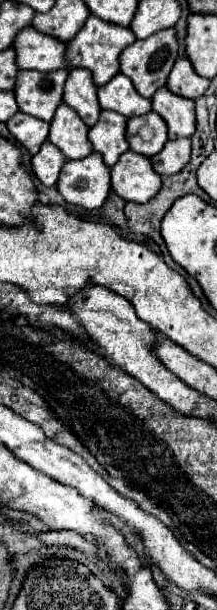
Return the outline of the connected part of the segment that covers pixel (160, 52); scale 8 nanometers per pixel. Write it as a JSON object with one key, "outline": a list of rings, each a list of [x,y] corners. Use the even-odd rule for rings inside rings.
{"outline":[[[163,29],[159,33],[153,33],[151,37],[147,39],[141,39],[141,41],[135,41],[133,45],[129,45],[121,55],[119,55],[119,63],[121,63],[121,73],[127,75],[135,89],[145,97],[145,99],[151,99],[153,93],[161,87],[165,87],[167,83],[167,77],[171,73],[171,67],[173,63],[177,61],[177,51],[179,51],[179,43],[177,43],[177,35],[175,35],[175,29]]]}

